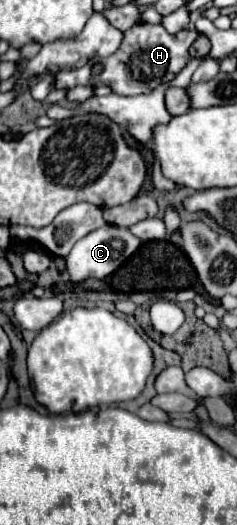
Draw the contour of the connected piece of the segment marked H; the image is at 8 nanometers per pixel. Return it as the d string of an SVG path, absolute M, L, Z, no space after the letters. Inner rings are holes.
M139 22L133 28L125 32L125 40L121 48L109 56L109 58L93 58L79 70L61 70L55 74L55 88L75 88L85 84L107 84L113 88L113 92L121 96L135 96L135 94L147 94L153 88L157 88L163 82L169 82L179 74L185 64L189 62L189 46L195 42L199 32L183 30L175 36L171 36L161 24L145 24Z

